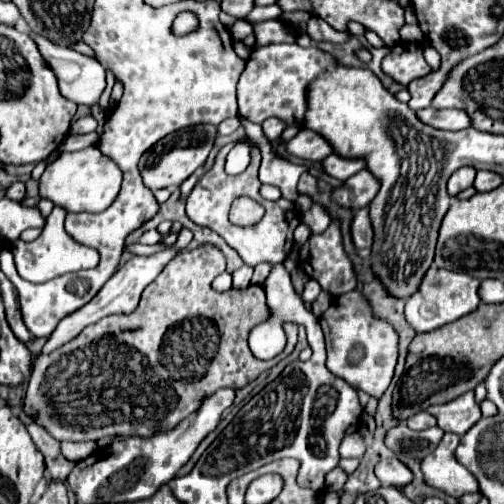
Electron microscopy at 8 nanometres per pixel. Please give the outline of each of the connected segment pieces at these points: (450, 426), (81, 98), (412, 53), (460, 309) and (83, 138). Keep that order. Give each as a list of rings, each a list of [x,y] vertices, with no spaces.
[[[474,391],[463,393],[449,403],[429,407],[427,411],[437,417],[437,425],[443,431],[451,431],[457,435],[465,435],[481,419],[481,409],[475,401]]]
[[[33,35],[41,55],[45,57],[45,61],[49,63],[49,67],[53,67],[55,75],[57,75],[57,81],[59,81],[59,91],[65,99],[77,103],[77,105],[87,105],[87,107],[93,107],[99,97],[103,95],[105,91],[105,69],[99,65],[97,59],[93,57],[87,57],[87,55],[81,55],[73,49],[67,49],[67,47],[57,47],[55,43],[49,43],[49,39],[41,39],[37,35]]]
[[[399,41],[393,45],[391,53],[383,59],[383,71],[393,77],[395,81],[407,85],[409,81],[423,77],[431,71],[431,67],[427,65],[421,45],[419,43],[405,43]]]
[[[431,267],[427,271],[419,291],[415,295],[411,295],[405,305],[405,321],[413,327],[415,333],[433,331],[445,323],[457,321],[457,319],[473,313],[479,307],[479,303],[481,303],[479,285],[481,285],[481,281],[467,273],[451,273],[445,269]]]
[[[69,133],[59,149],[61,151],[77,151],[77,149],[97,145],[97,141],[99,141],[99,135],[75,135],[75,133]]]

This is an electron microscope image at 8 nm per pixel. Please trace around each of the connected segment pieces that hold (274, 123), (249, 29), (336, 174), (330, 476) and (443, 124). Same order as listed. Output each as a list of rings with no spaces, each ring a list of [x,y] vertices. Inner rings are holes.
[[[271,117],[271,119],[263,121],[263,123],[261,123],[261,127],[263,127],[263,135],[265,135],[269,141],[275,141],[275,139],[279,139],[281,131],[285,129],[285,123],[281,123],[281,119]]]
[[[239,19],[239,21],[235,21],[235,25],[233,25],[229,31],[231,31],[231,35],[233,35],[235,39],[245,39],[247,35],[253,33],[253,25],[247,23],[247,21],[243,21],[243,19]]]
[[[329,155],[321,161],[321,167],[323,167],[325,175],[345,181],[351,175],[355,175],[357,171],[361,171],[365,167],[365,163],[357,163],[357,159],[353,159],[353,161],[351,159],[337,159],[337,155]]]
[[[337,466],[326,475],[326,490],[342,490],[347,478],[348,475],[339,466]]]
[[[427,107],[427,109],[417,111],[417,117],[423,123],[427,123],[429,127],[435,127],[435,129],[459,131],[459,129],[465,129],[465,127],[471,125],[467,113],[459,111],[459,109],[433,109],[433,107]]]

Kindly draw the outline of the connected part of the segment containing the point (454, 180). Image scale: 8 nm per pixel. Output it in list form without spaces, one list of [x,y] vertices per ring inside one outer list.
[[[461,167],[461,169],[457,169],[457,171],[449,177],[449,181],[447,181],[449,195],[453,197],[453,195],[459,193],[461,189],[471,187],[471,185],[473,185],[473,179],[475,179],[475,171],[473,171],[473,167]]]

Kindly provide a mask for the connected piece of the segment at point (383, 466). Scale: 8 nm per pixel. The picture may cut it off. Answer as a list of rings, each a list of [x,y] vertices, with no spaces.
[[[393,457],[391,461],[379,461],[375,467],[375,475],[383,485],[393,487],[405,487],[413,479],[413,473],[397,457]]]

